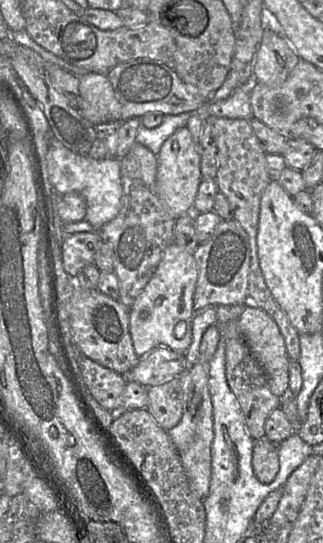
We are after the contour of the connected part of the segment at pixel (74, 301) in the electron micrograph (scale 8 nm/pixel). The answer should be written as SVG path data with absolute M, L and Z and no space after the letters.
M75 287L69 303L69 322L73 338L81 353L92 361L125 375L139 362L130 330L129 310L119 302L96 290Z

